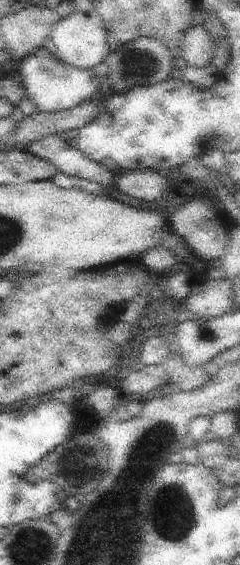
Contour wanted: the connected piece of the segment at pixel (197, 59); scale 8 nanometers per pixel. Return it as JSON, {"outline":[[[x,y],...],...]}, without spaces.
{"outline":[[[194,25],[186,32],[180,48],[184,62],[194,68],[203,68],[210,64],[215,52],[212,36],[201,25]]]}

